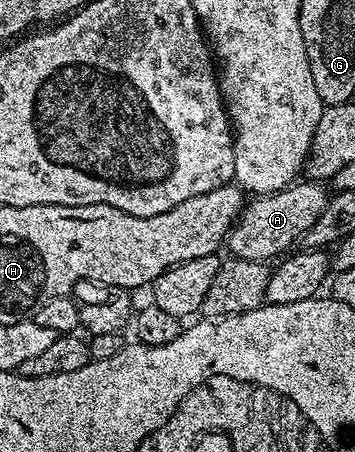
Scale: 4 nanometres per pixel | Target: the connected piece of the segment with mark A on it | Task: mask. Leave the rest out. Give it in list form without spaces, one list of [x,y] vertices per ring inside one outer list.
[[[297,180],[276,194],[253,197],[236,219],[236,225],[228,231],[227,253],[233,258],[265,264],[271,263],[271,258],[279,259],[287,255],[295,247],[292,245],[303,239],[314,220],[318,220],[318,216],[322,216],[322,212],[327,208],[330,197],[328,188],[323,182]]]

